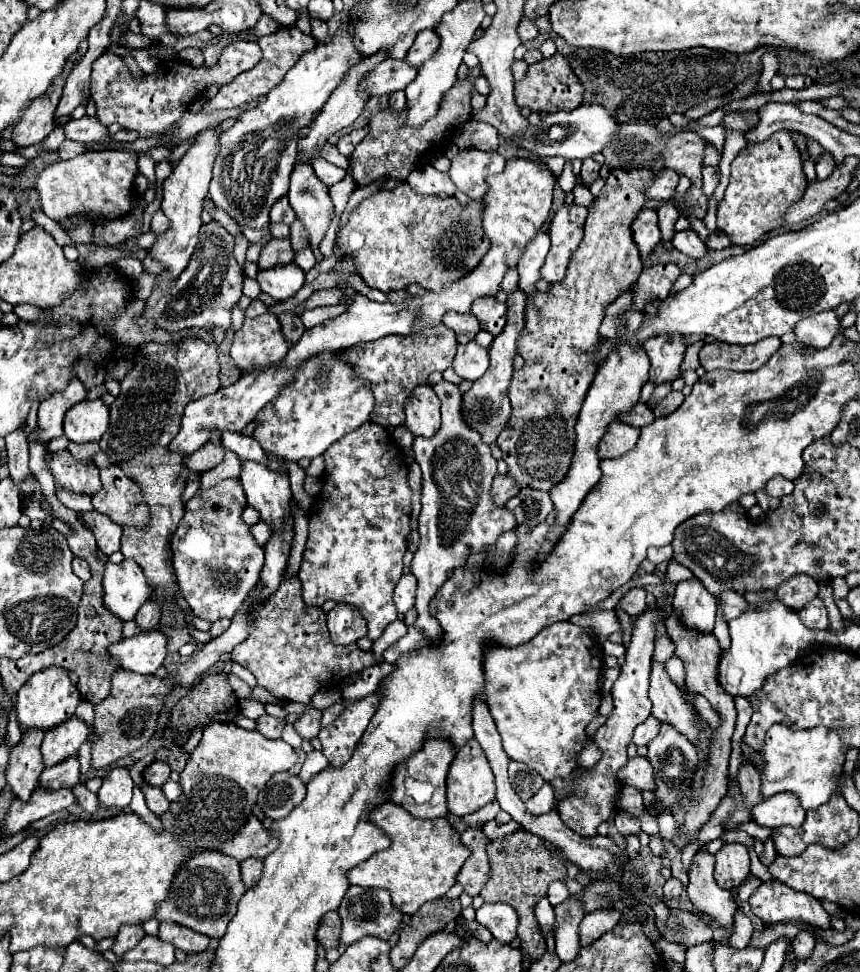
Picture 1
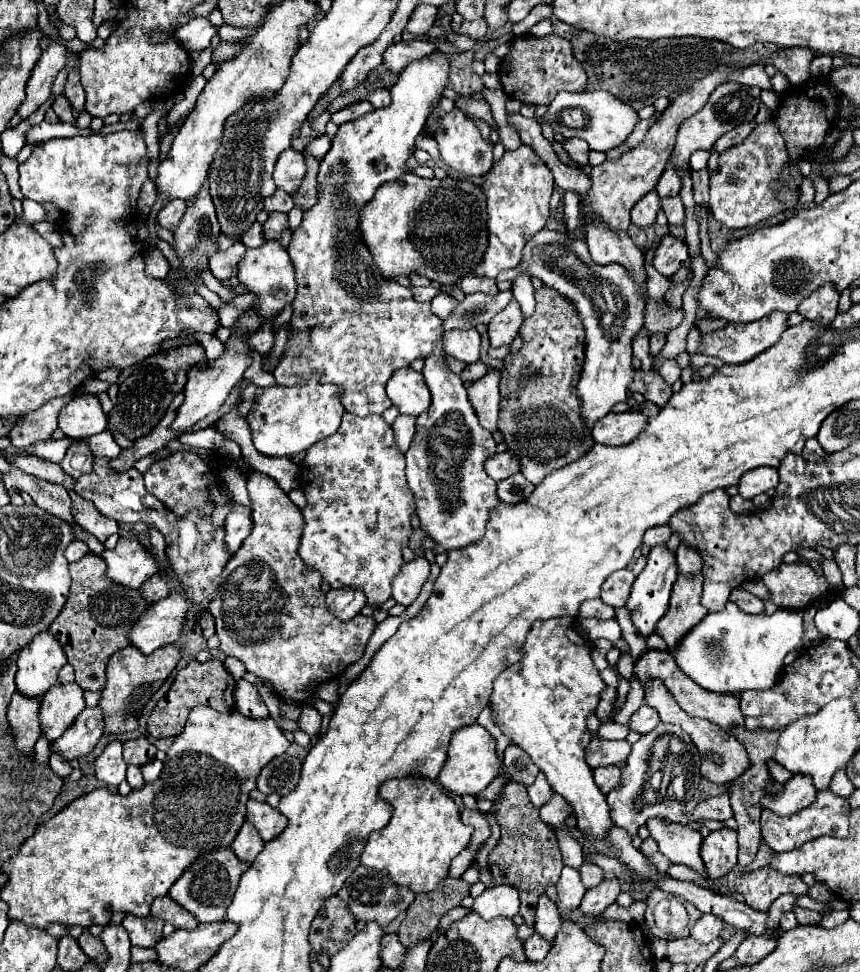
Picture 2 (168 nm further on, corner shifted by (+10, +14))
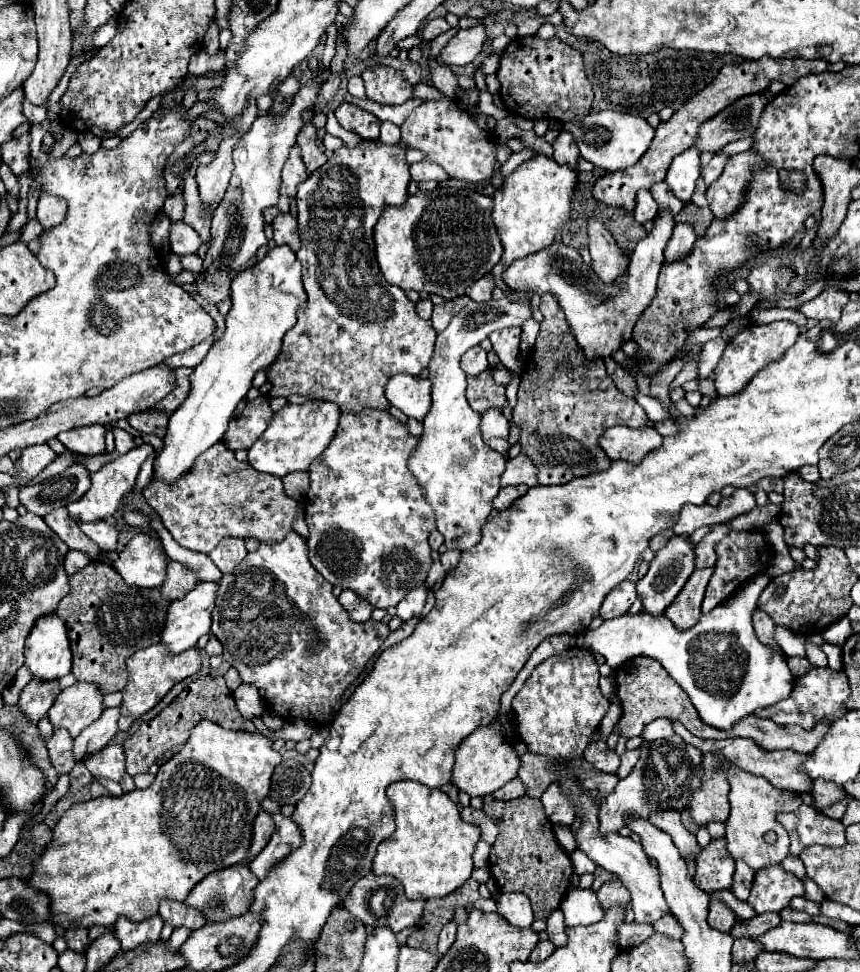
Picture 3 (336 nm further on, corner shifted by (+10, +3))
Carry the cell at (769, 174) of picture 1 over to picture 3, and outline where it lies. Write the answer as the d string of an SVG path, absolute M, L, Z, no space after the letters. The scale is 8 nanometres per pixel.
M744 151L728 159L722 175L706 189L708 203L710 203L714 217L724 219L740 207L746 185L758 161L760 157L754 151Z

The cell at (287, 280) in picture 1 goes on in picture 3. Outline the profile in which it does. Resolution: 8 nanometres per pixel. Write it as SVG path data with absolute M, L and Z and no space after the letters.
M286 245L272 247L262 261L234 277L230 297L232 307L224 317L226 329L214 341L206 359L196 365L190 375L192 389L186 401L170 417L162 439L164 449L156 457L152 479L164 483L178 481L194 467L196 459L206 449L222 441L236 405L252 387L254 375L260 369L268 369L280 355L282 337L290 327L294 327L296 311L306 307L306 291L296 253Z

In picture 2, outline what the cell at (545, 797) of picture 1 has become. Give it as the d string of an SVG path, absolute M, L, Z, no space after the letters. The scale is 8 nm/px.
M542 772L536 776L534 784L528 786L528 796L530 796L530 802L532 802L536 808L540 808L542 804L546 804L546 802L550 800L552 788L550 788L550 784L546 782L546 778L542 776Z

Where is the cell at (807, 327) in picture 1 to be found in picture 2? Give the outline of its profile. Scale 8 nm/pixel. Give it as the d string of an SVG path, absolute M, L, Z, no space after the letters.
M822 284L814 294L810 294L806 300L802 300L802 304L798 306L798 312L804 316L804 320L820 322L822 326L830 324L836 316L838 298L840 298L840 294L836 292L836 288L832 284Z

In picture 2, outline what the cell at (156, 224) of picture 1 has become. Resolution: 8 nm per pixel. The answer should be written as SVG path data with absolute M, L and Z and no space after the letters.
M170 200L160 212L158 212L158 224L162 226L162 228L168 228L170 232L178 226L178 222L180 222L180 218L184 216L184 212L186 212L186 202L182 202L182 200Z

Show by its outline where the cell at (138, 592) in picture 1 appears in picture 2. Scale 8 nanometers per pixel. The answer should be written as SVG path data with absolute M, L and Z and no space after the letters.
M120 538L114 550L104 550L100 556L106 562L110 580L126 588L140 588L158 572L156 560L136 538Z

